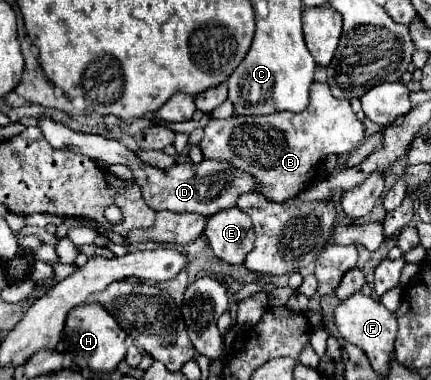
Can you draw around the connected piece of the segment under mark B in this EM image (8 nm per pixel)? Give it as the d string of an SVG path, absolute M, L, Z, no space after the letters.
M313 83L309 91L309 105L301 113L279 111L271 115L233 115L229 119L211 119L205 127L205 135L201 141L201 151L205 159L225 159L235 167L255 175L259 183L263 183L263 195L271 201L287 201L299 195L315 177L319 163L335 153L351 153L357 145L365 141L365 125L357 119L347 99L335 99L327 83Z

